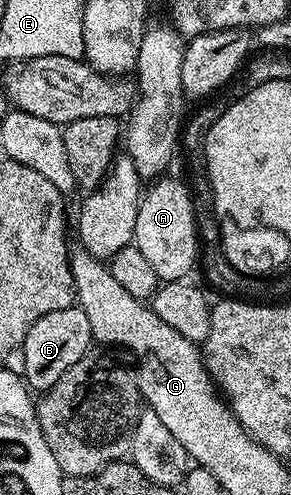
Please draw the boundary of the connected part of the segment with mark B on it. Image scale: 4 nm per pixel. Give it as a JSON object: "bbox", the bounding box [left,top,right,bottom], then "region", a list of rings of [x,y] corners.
{"bbox":[22,305,93,393],"region":[[[77,305],[57,309],[53,313],[45,313],[29,329],[23,339],[23,352],[25,353],[25,369],[22,378],[32,392],[42,393],[48,391],[57,381],[61,381],[61,373],[69,369],[69,365],[77,365],[81,357],[92,350],[93,340],[89,329],[89,317]]]}

